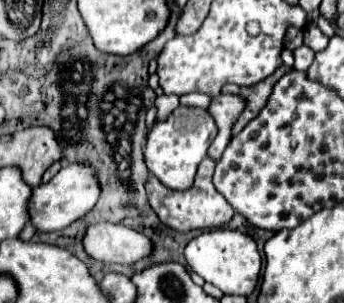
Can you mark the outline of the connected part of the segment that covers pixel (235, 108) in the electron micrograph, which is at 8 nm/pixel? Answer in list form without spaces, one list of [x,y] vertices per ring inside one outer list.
[[[219,94],[211,100],[209,104],[209,114],[215,118],[219,134],[213,140],[211,148],[209,148],[209,156],[219,160],[221,152],[225,150],[225,146],[231,140],[231,126],[237,120],[237,116],[241,114],[241,110],[245,108],[245,102],[239,96],[227,96],[227,94]]]

